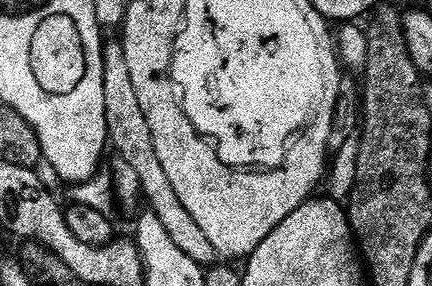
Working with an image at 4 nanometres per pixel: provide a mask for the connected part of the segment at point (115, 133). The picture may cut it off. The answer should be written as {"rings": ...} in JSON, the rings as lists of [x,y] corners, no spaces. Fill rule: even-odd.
{"rings":[[[107,40],[102,50],[104,55],[104,107],[106,108],[106,126],[110,132],[109,144],[119,153],[121,160],[130,165],[139,177],[145,200],[150,200],[149,208],[164,223],[172,241],[188,259],[196,259],[203,267],[214,267],[219,264],[220,254],[216,247],[208,241],[208,235],[200,231],[196,219],[184,211],[180,199],[176,199],[176,191],[172,191],[172,183],[168,174],[160,164],[160,155],[156,155],[156,143],[152,143],[152,127],[148,127],[148,119],[144,119],[144,107],[140,107],[140,98],[136,96],[136,87],[132,83],[132,74],[128,71],[128,59],[124,57],[121,40]]]}

